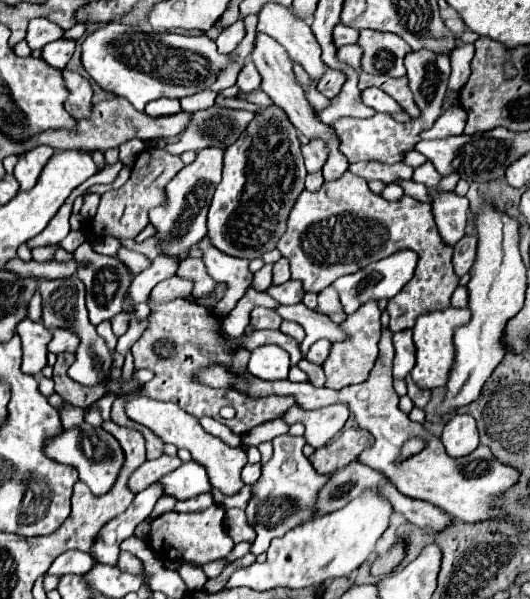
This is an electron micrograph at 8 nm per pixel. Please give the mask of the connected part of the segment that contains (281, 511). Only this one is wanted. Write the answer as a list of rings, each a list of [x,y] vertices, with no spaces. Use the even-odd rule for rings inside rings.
[[[281,435],[273,439],[275,453],[267,465],[263,465],[263,473],[253,485],[253,499],[247,505],[247,521],[257,531],[257,535],[265,533],[265,547],[273,537],[281,537],[285,531],[295,525],[313,521],[317,495],[327,485],[331,475],[319,475],[313,465],[303,455],[303,437]]]

